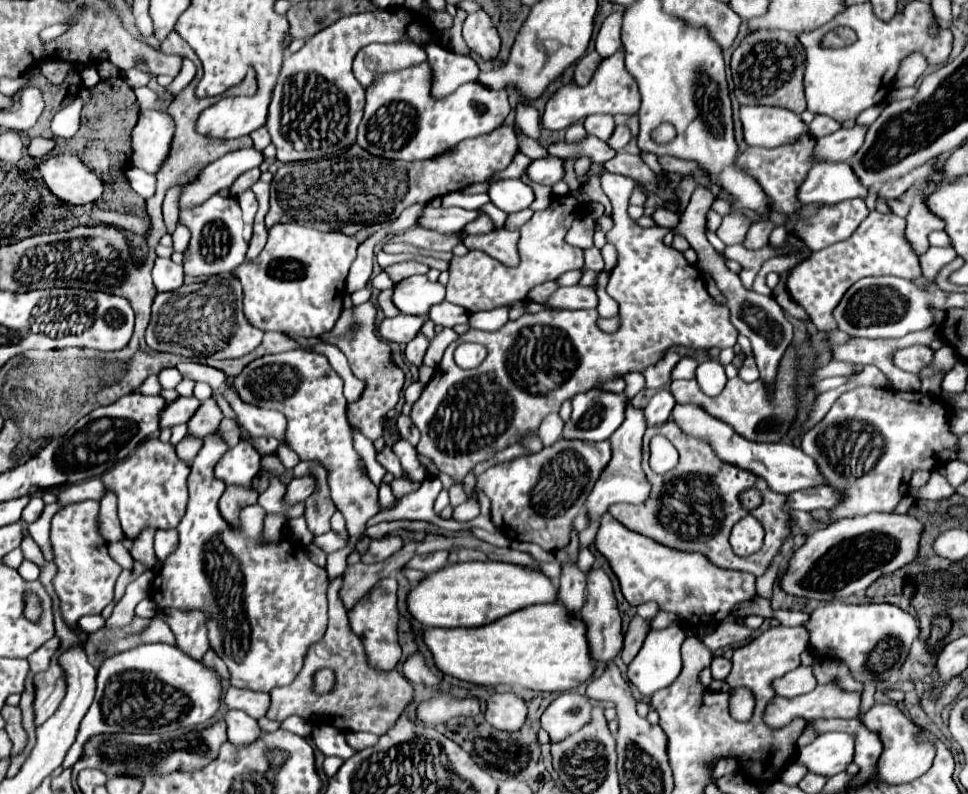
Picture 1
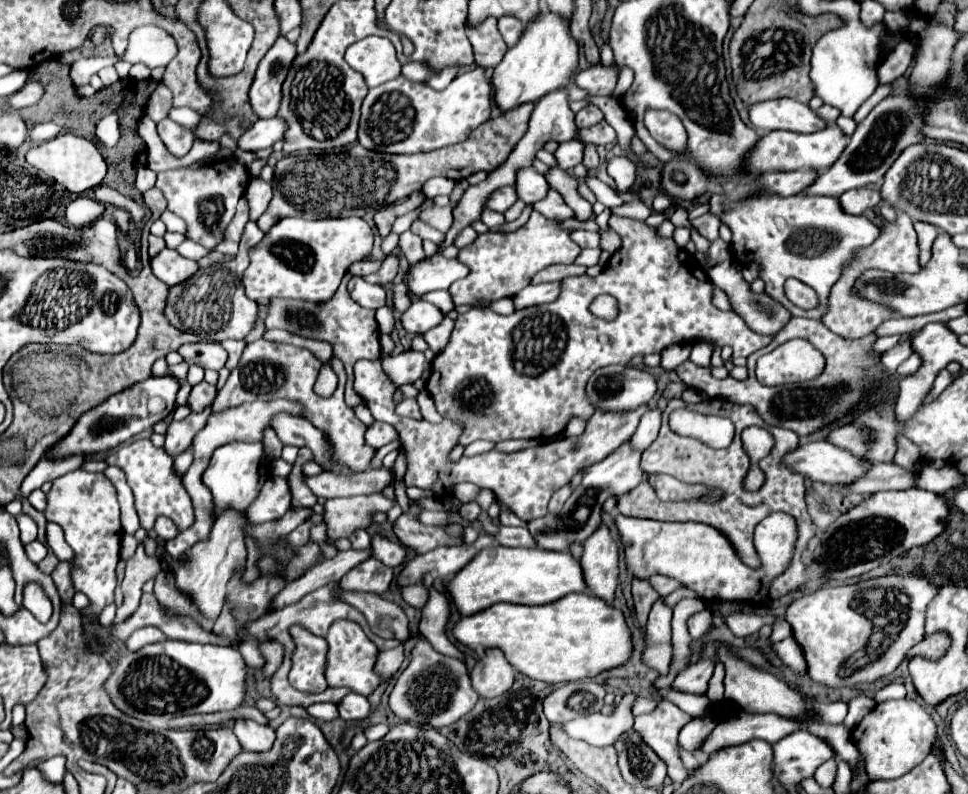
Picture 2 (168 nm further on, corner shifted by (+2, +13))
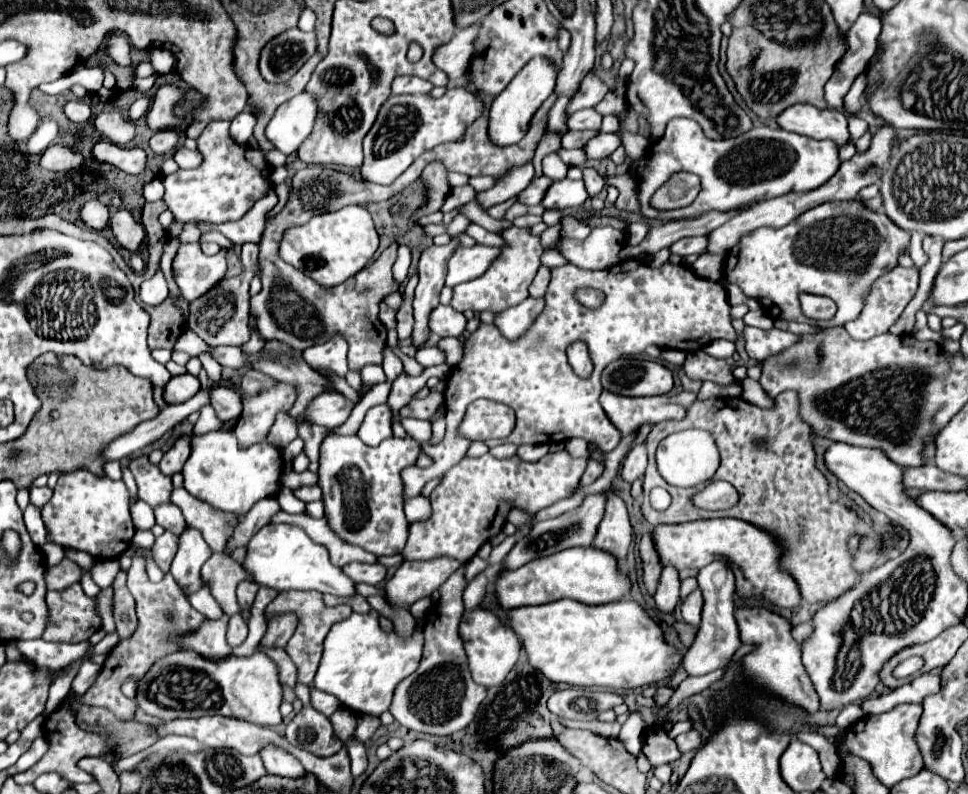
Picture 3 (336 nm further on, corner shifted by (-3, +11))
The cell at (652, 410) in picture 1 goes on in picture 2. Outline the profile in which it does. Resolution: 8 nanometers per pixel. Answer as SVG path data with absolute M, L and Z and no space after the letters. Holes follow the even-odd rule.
M659 407L647 409L645 415L641 417L641 421L639 421L637 431L631 437L631 445L635 449L645 451L655 441L657 433L659 433L659 425L661 425L661 409Z

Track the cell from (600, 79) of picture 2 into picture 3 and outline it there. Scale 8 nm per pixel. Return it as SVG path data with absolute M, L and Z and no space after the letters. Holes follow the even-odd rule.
M586 75L578 87L578 91L572 95L570 99L570 107L566 107L568 115L572 115L574 111L578 109L584 109L584 107L596 107L604 95L608 93L608 85L598 77L598 75Z

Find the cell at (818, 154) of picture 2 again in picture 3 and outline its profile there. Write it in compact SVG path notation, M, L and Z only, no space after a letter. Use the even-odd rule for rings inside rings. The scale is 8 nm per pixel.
M676 117L666 125L664 135L650 143L646 149L646 167L636 175L636 197L640 203L640 213L646 219L660 221L678 221L700 217L708 211L730 213L744 205L780 197L786 193L812 191L824 185L840 167L838 147L830 141L816 141L804 135L796 135L782 129L770 129L766 125L752 127L746 135L734 139L706 139L702 127L694 119ZM688 171L696 173L702 179L702 189L696 201L688 207L674 211L656 211L648 205L648 199L668 181L674 173Z

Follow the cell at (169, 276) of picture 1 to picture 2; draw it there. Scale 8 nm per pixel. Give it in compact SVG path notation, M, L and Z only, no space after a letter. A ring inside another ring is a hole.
M163 249L155 257L151 257L151 269L157 279L161 279L167 285L177 285L189 279L197 271L197 263L191 259L181 257L173 249Z

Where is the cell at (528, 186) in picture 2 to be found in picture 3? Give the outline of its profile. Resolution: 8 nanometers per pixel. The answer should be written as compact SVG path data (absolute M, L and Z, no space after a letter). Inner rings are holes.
M562 179L558 183L554 183L542 201L544 209L576 209L580 207L584 201L588 199L588 193L584 189L582 181L570 181L570 179Z

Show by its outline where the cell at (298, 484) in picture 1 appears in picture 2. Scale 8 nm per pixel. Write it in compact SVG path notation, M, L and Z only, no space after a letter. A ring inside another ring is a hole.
M271 477L265 481L259 497L245 511L249 523L265 523L271 519L279 519L291 507L291 489L289 481L283 477Z

